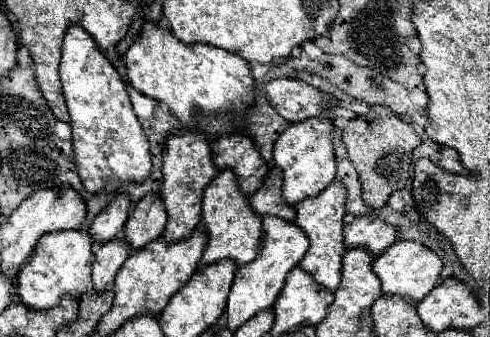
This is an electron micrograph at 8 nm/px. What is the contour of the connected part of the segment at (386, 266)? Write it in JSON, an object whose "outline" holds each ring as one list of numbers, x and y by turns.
{"outline":[[395,241,385,253,373,259,373,273,381,279,383,295,403,297,409,305,417,305,435,285,439,285,441,269,441,259,417,241]]}

